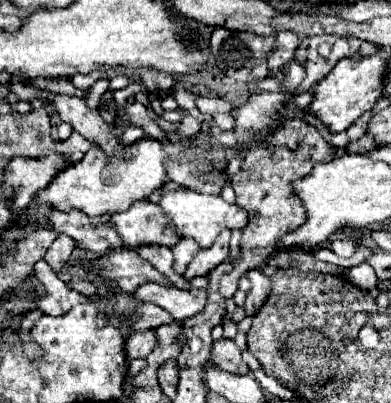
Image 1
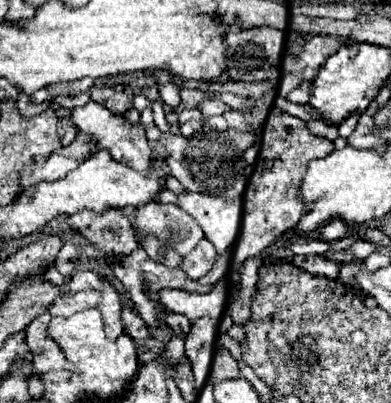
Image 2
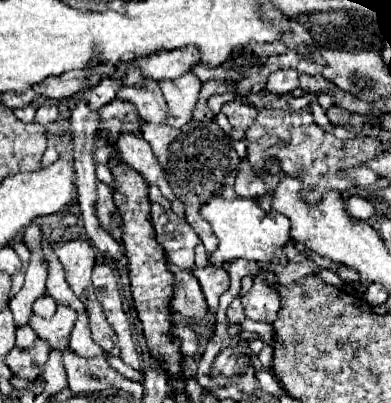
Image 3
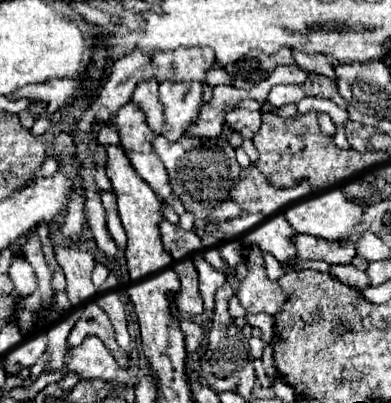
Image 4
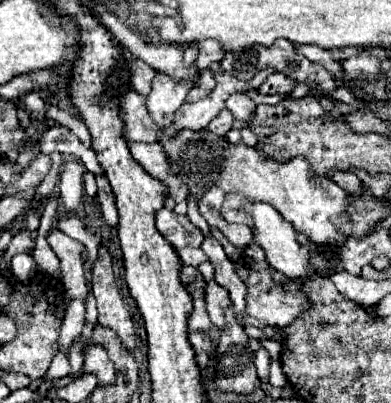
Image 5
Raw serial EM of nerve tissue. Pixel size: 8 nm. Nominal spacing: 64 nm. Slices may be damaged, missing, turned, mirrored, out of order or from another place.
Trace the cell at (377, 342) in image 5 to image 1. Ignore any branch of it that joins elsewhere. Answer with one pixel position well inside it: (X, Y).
(306, 337)

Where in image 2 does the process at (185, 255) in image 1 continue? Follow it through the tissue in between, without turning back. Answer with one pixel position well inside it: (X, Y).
(197, 263)

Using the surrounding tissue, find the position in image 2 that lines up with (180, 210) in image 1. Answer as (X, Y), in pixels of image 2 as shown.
(191, 211)

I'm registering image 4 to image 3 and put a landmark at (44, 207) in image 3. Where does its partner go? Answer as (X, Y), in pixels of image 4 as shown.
(48, 216)

